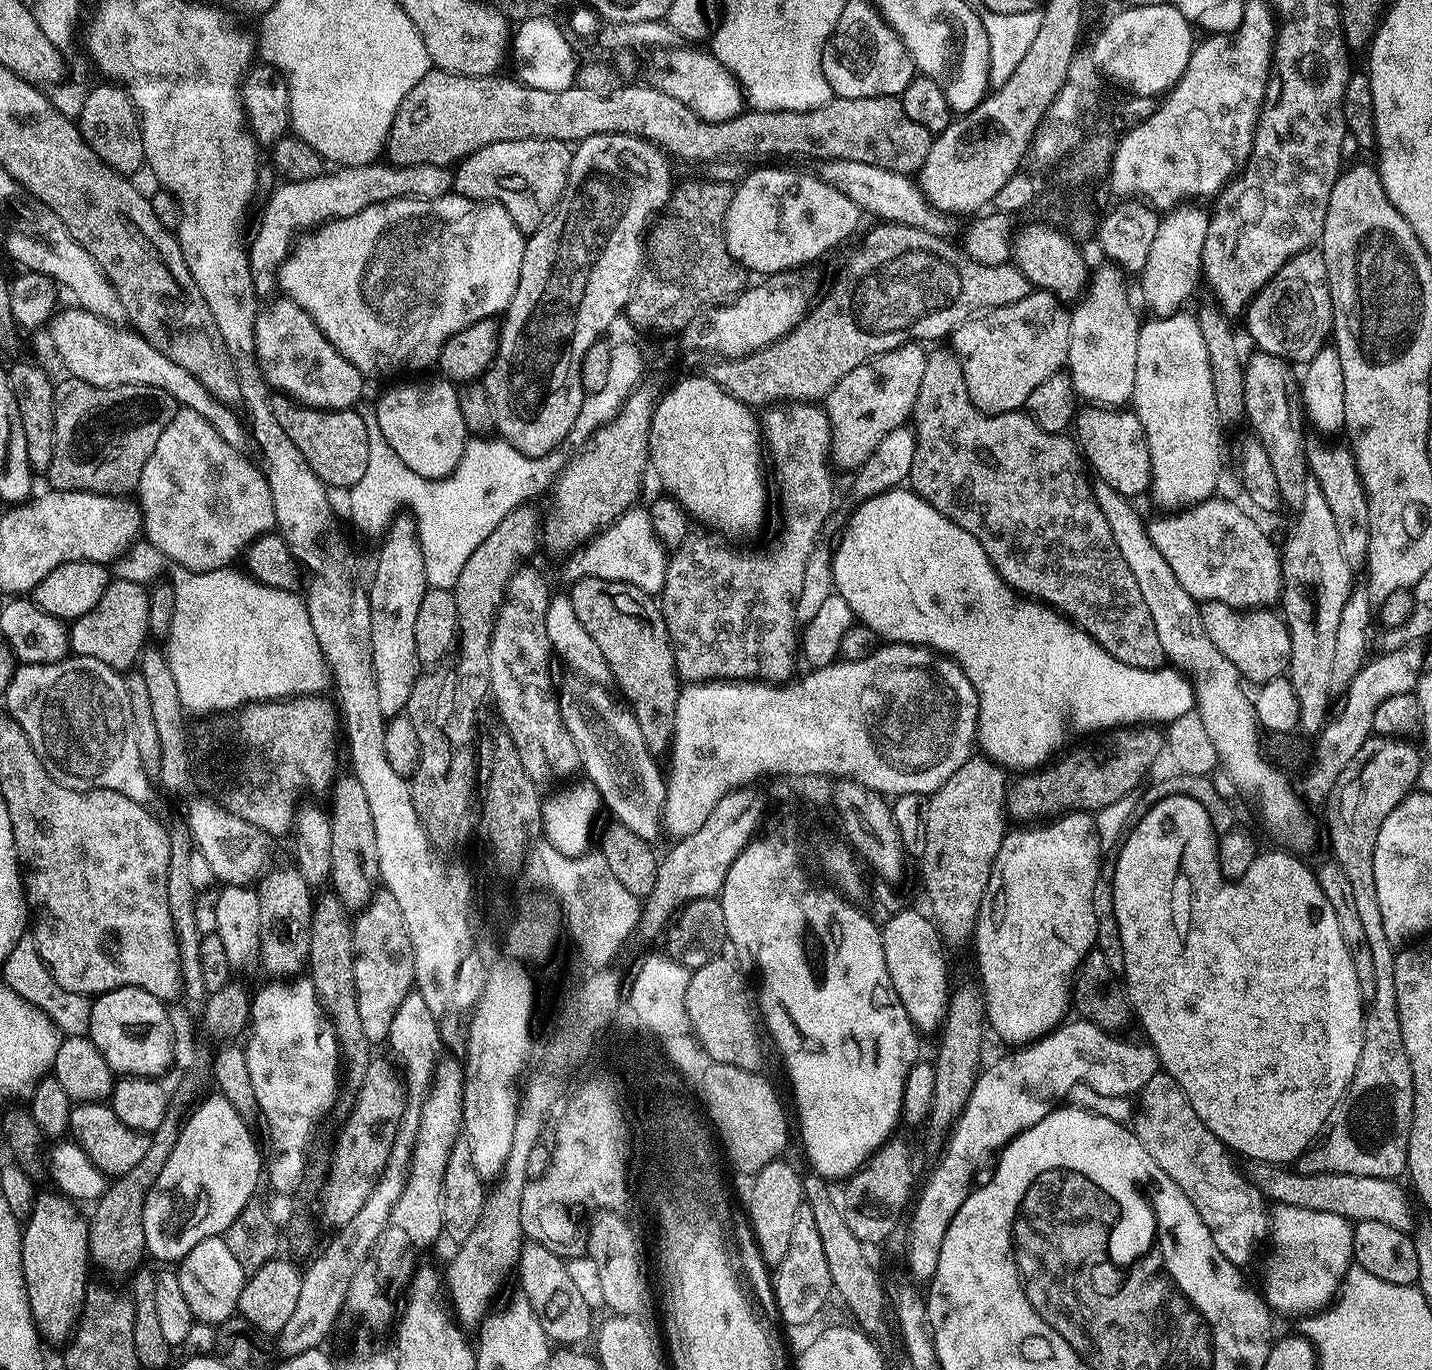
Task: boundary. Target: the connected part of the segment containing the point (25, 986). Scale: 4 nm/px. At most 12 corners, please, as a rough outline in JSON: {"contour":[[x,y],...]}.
{"contour":[[31,934],[3,961],[3,983],[64,1036],[88,1035],[92,1000],[62,990]]}

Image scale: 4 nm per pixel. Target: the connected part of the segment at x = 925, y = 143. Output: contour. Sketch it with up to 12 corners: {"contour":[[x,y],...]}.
{"contour":[[429,70],[386,145],[448,168],[494,142],[630,134],[696,164],[919,173],[894,96],[706,122],[647,82],[606,97]]}

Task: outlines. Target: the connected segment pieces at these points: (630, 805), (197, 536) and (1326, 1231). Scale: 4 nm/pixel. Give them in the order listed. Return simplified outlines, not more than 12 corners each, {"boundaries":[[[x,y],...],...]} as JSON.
{"boundaries":[[[575,674],[564,728],[603,807],[655,842],[666,776],[631,707]],[[180,408],[142,466],[143,535],[191,572],[276,528],[268,480]],[[1279,1205],[1274,1240],[1290,1263],[1269,1309],[1311,1314],[1340,1291],[1352,1229],[1338,1214]]]}

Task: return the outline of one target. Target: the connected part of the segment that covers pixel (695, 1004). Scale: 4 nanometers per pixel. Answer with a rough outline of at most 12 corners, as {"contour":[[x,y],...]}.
{"contour":[[713,955],[685,1006],[715,1063],[760,1072],[764,1048],[744,976]]}

